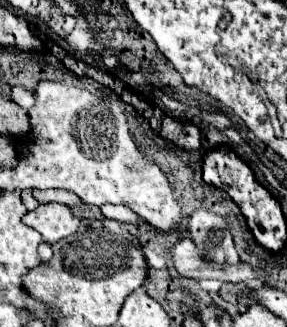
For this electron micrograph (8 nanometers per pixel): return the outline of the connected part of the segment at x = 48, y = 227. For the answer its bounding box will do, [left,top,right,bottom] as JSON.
[24,203,80,243]

